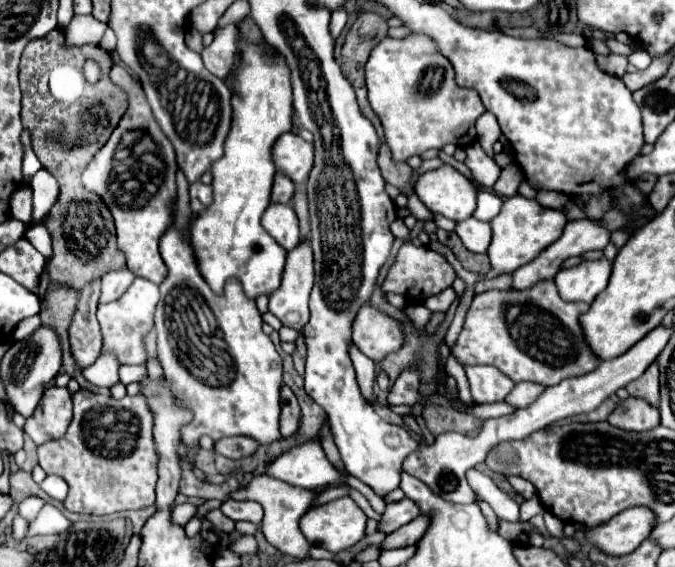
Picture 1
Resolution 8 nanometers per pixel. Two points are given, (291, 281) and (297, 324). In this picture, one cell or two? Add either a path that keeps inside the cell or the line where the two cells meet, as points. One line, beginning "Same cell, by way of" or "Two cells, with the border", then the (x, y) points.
Same cell, by way of (303, 316), (302, 321)

